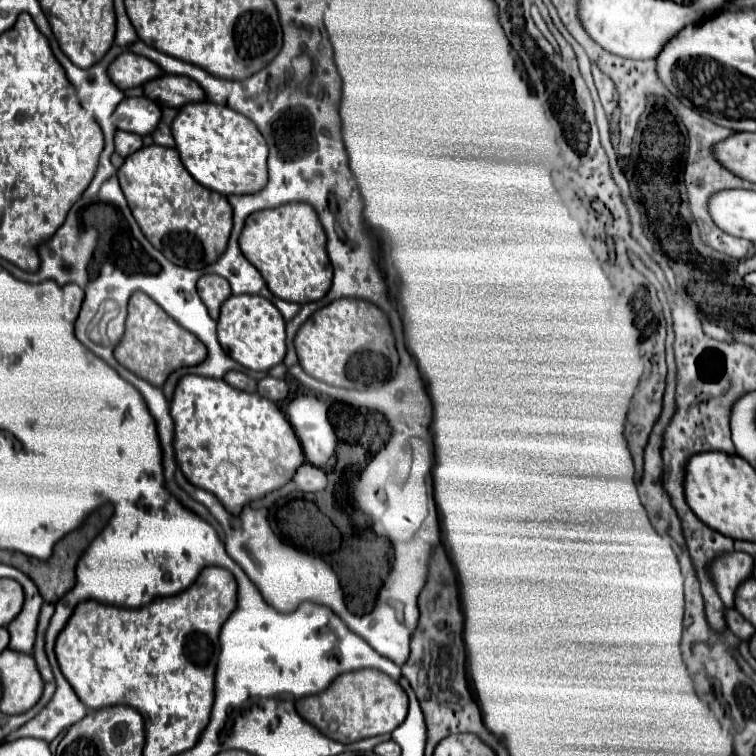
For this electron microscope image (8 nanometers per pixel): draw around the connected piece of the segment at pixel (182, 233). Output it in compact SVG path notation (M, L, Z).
M157 144L145 146L139 152L125 158L125 164L119 168L117 176L119 176L123 194L129 202L129 208L131 208L137 224L141 226L147 240L159 252L163 252L163 256L167 260L171 260L177 266L185 266L185 268L193 268L193 270L199 270L199 268L209 266L219 260L219 256L227 248L227 240L229 240L231 228L233 228L231 204L223 194L209 190L209 188L201 186L195 178L191 178L191 174L183 168L175 148L165 148L165 146L157 146Z

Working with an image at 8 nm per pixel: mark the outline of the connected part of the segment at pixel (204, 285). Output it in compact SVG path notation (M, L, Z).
M205 274L197 282L197 290L199 290L199 296L209 310L209 316L213 320L217 320L221 304L231 296L229 282L217 274Z

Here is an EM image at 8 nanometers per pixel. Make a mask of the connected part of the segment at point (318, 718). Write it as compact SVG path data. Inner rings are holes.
M355 670L339 676L325 692L297 700L297 712L327 738L351 744L393 732L407 716L409 698L397 680L379 670Z

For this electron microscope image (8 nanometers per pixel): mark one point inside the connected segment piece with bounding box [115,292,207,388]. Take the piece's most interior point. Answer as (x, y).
(154, 345)

